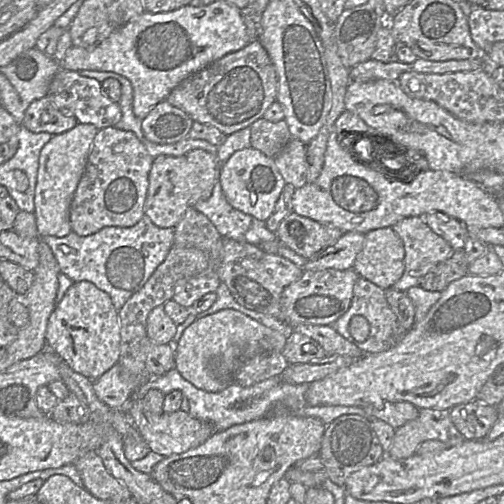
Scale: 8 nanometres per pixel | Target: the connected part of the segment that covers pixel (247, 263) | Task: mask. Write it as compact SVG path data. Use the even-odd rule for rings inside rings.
M224 238L223 258L217 271L221 283L229 289L235 301L242 307L273 317L279 321L288 322L281 306L281 297L284 289L301 278L303 269L294 265L279 254L270 254L259 246L252 245L243 239Z

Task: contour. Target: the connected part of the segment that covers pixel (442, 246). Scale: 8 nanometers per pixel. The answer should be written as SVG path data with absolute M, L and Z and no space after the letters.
M418 216L404 218L391 228L403 242L405 250L404 272L392 286L394 290L406 292L418 286L425 274L454 251L447 241L435 234Z

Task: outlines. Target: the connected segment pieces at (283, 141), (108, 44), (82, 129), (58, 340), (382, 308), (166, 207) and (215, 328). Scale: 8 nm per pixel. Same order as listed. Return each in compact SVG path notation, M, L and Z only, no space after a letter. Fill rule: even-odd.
M260 118L250 125L251 147L270 158L275 158L291 139L284 119L270 122Z
M216 1L163 13L144 11L92 49L72 46L59 65L70 71L94 70L124 76L132 84L133 112L142 120L185 79L250 42L242 10L230 3Z
M78 123L67 132L53 136L42 148L34 197L34 214L40 237L65 237L72 232L70 205L77 185L84 173L96 133L92 124Z
M74 282L51 313L45 340L46 348L56 353L71 369L95 381L119 361L119 312L110 296L93 283Z
M359 277L354 285L353 298L349 309L336 322L332 324L332 327L341 336L361 349L364 354L380 353L393 348L403 339L408 331L399 324L396 315L390 308L386 299L385 290L364 279L363 277ZM355 315L361 315L365 317L369 323L369 337L364 342L356 341L350 334L350 320Z
M193 149L181 156L157 156L149 172L144 214L158 227L175 227L188 208L210 197L219 181L221 164L216 155L203 149Z
M224 309L197 319L185 329L174 345L175 369L198 389L220 392L234 381L234 374L245 357L258 353L282 353L288 337L234 310Z

